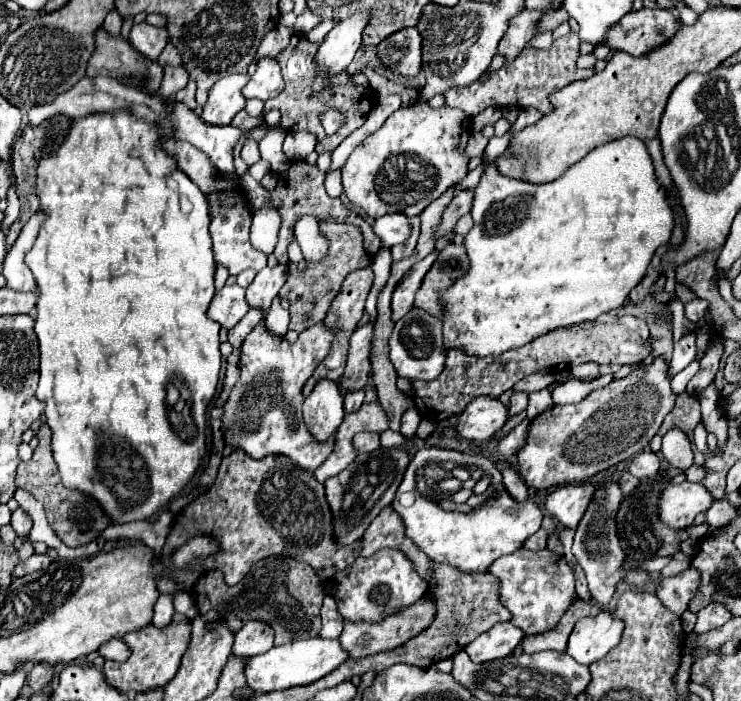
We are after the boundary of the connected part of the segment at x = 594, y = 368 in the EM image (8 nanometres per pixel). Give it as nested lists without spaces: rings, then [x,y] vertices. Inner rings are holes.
[[[580,364],[580,366],[574,366],[570,370],[570,374],[578,380],[594,380],[594,378],[600,378],[600,370],[598,370],[598,364]]]

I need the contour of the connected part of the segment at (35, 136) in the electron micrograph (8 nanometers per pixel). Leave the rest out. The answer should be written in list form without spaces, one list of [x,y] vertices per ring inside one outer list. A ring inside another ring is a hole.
[[[54,116],[52,120],[40,124],[40,126],[26,126],[20,134],[20,138],[14,142],[14,150],[12,150],[12,168],[14,168],[14,174],[16,174],[16,188],[18,188],[18,198],[20,198],[20,216],[18,220],[10,226],[8,230],[8,246],[14,244],[14,240],[18,238],[22,226],[28,222],[28,218],[38,210],[40,202],[38,202],[38,196],[34,194],[34,182],[36,182],[36,164],[38,160],[36,158],[44,158],[48,156],[52,150],[58,148],[58,142],[62,142],[70,130],[70,124],[72,120],[66,118],[66,116]]]

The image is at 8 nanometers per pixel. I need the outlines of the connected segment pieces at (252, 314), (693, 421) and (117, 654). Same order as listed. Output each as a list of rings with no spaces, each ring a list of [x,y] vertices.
[[[252,308],[230,332],[228,332],[228,342],[234,346],[234,348],[240,348],[240,344],[244,342],[244,338],[250,334],[250,330],[260,322],[260,312],[258,308]]]
[[[682,394],[680,398],[676,398],[674,410],[666,416],[666,420],[662,422],[658,434],[652,438],[650,442],[650,450],[652,452],[660,452],[660,442],[664,438],[664,434],[673,428],[679,428],[688,434],[688,438],[692,436],[692,428],[700,422],[700,402],[696,396],[688,396]]]
[[[114,638],[110,642],[106,642],[100,650],[100,656],[104,656],[106,660],[114,660],[114,662],[126,662],[126,658],[130,656],[130,650],[126,648],[126,644],[120,638]]]

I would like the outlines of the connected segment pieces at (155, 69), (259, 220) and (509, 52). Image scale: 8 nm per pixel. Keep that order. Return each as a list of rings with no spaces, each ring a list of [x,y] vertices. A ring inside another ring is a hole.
[[[100,26],[96,34],[96,50],[88,62],[88,74],[110,76],[124,86],[134,86],[130,80],[130,74],[134,72],[140,72],[144,76],[146,90],[150,94],[158,92],[158,86],[162,82],[162,66],[156,60],[150,60],[134,50],[128,38],[122,38],[120,34],[110,36]]]
[[[264,204],[260,210],[254,212],[252,218],[252,230],[250,230],[250,240],[252,246],[266,256],[274,252],[274,246],[278,242],[278,230],[280,230],[280,214],[274,210],[272,204]]]
[[[524,8],[510,20],[510,28],[498,46],[498,52],[506,56],[506,62],[512,62],[528,46],[528,42],[534,38],[534,26],[538,24],[538,18],[542,18],[542,14],[546,12],[548,10]]]

